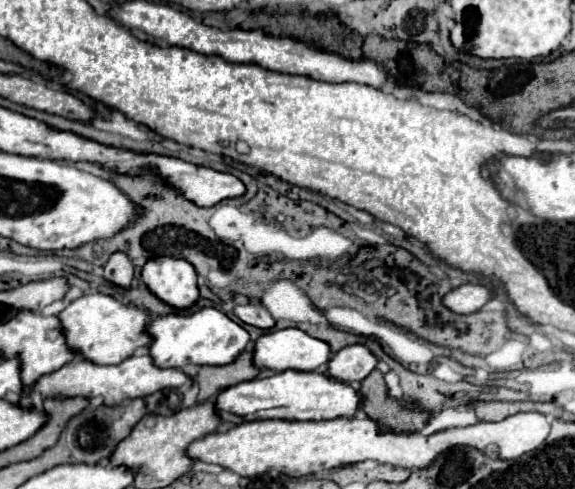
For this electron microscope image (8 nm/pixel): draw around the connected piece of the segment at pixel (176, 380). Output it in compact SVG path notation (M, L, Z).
M132 355L124 359L118 365L94 365L90 361L74 357L74 361L62 365L62 369L48 373L40 377L34 383L34 391L38 391L44 399L46 397L96 397L100 395L104 399L104 405L114 407L126 399L136 399L136 397L148 397L156 391L164 389L178 389L188 375L180 369L158 369L148 355Z

